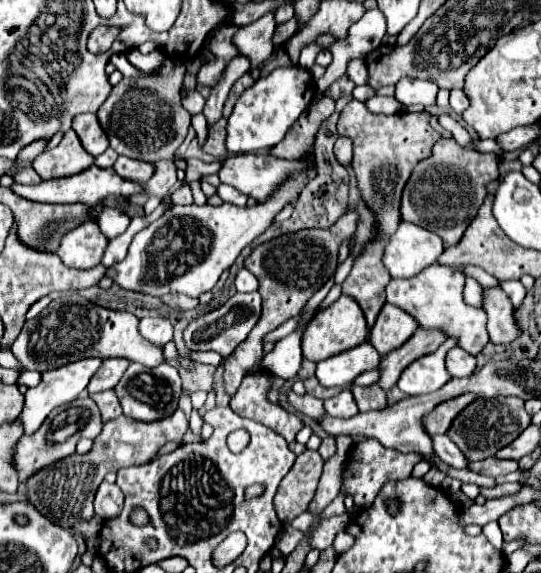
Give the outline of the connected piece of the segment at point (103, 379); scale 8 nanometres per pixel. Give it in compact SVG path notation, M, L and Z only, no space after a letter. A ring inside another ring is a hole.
M126 358L104 360L102 366L98 368L98 372L92 376L92 380L88 384L88 392L102 392L102 390L114 388L120 382L120 378L128 366L130 366L130 362Z

